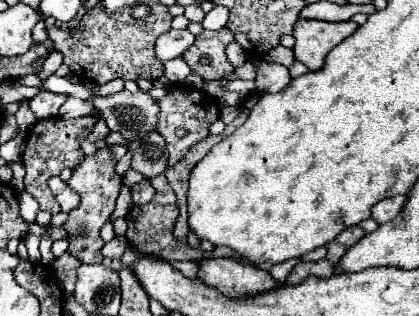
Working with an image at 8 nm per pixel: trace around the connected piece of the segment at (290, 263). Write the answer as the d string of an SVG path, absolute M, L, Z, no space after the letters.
M288 259L288 261L284 261L284 263L276 263L276 265L270 269L270 277L276 279L278 283L284 283L286 277L288 277L288 273L294 269L296 263L298 263L298 259Z

